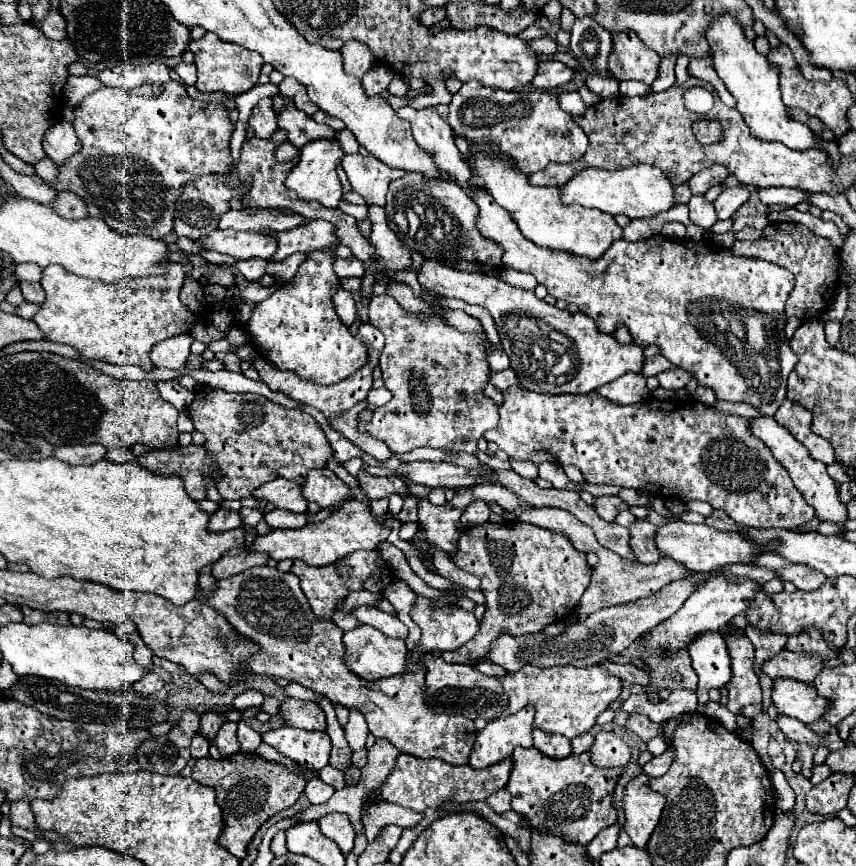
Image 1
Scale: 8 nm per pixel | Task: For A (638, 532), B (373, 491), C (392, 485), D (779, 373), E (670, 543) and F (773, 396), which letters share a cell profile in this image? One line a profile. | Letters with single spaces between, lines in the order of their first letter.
A
B C
D F
E

